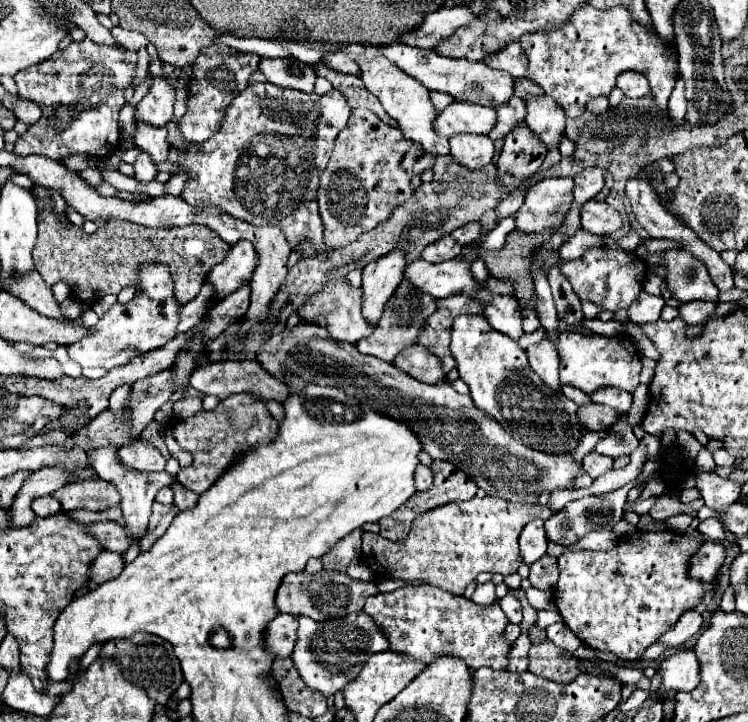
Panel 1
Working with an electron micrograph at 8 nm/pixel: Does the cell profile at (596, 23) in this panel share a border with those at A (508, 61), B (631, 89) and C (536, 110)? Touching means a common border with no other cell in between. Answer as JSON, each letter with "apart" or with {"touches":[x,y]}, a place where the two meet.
{"A":{"touches":[527,58]},"B":{"touches":[635,71]},"C":{"touches":[557,104]}}

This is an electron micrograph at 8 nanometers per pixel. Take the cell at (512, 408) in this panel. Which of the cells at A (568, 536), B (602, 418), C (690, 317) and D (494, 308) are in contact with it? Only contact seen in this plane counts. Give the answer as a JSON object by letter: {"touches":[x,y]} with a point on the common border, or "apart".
{"A":"apart","B":{"touches":[579,419]},"C":"apart","D":{"touches":[497,330]}}

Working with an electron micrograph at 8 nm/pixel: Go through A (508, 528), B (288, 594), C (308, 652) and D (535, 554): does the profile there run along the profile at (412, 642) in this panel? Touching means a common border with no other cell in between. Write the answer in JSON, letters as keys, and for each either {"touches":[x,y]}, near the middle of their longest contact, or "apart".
{"A":{"touches":[444,589]},"B":{"touches":[367,598]},"C":{"touches":[377,627]},"D":"apart"}

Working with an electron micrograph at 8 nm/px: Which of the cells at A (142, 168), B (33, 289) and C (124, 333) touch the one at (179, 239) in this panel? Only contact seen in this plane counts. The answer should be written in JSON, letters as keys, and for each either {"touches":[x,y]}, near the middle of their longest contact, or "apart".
{"A":"apart","B":{"touches":[43,278]},"C":{"touches":[170,274]}}

